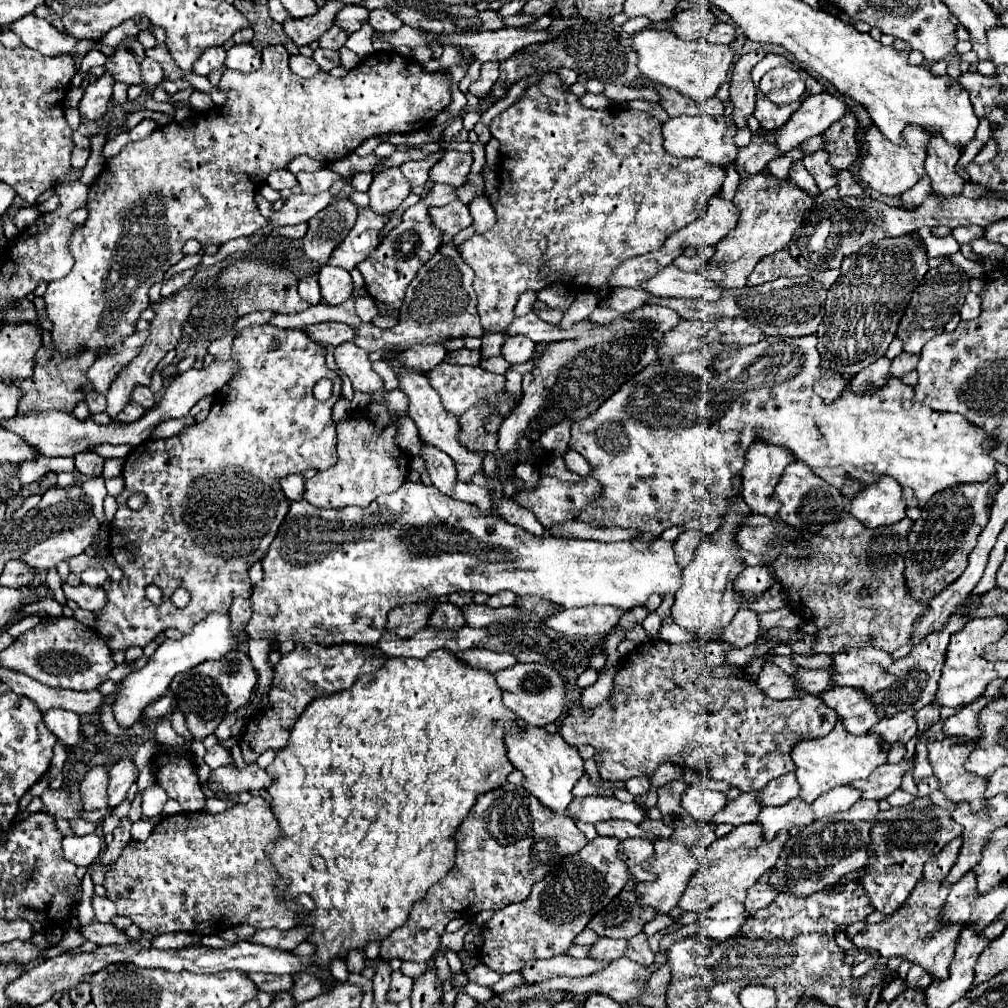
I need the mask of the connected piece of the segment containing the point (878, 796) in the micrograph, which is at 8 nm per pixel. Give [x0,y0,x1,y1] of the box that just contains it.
[851,760,913,800]

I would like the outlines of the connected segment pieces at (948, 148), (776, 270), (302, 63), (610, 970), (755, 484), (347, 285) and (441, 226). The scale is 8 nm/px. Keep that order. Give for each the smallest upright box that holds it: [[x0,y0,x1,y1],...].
[[925,134,965,198],[747,250,809,286],[289,54,321,78],[497,958,649,1002],[743,442,795,518],[319,264,353,306],[429,200,473,244]]

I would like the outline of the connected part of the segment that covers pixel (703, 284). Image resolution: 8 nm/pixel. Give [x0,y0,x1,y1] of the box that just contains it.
[643,264,721,302]

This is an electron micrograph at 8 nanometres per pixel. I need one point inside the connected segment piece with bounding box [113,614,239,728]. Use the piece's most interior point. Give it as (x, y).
(210, 639)

